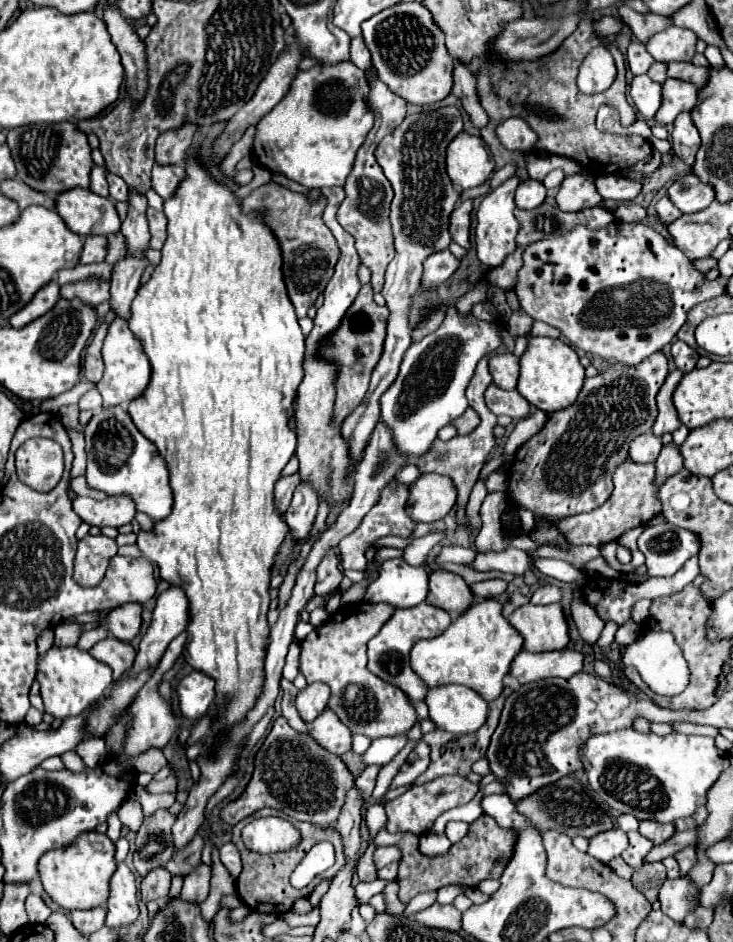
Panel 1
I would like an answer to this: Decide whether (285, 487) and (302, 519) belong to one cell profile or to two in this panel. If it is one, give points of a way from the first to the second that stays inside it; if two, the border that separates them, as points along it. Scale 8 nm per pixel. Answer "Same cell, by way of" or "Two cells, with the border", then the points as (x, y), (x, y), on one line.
Two cells, with the border (283, 516), (285, 515), (285, 512), (287, 512), (289, 506), (291, 505), (296, 485), (299, 485), (300, 479)

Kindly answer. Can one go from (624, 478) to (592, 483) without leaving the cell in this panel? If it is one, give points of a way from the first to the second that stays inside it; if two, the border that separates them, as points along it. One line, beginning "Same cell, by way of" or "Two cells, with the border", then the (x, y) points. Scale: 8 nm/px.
Two cells, with the border (570, 516), (591, 512), (591, 510), (595, 510), (595, 508), (604, 504), (613, 491), (614, 481), (612, 479), (616, 469), (625, 460), (629, 459)

